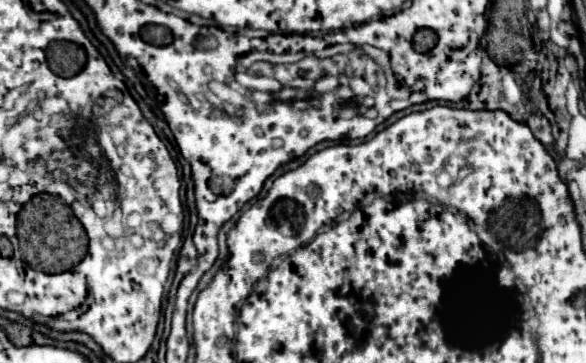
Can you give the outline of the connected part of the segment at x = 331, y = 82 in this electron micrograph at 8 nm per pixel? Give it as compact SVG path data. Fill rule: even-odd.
M323 76L314 85L314 90L317 94L323 94L335 90L339 86L339 77L334 79L334 76Z

